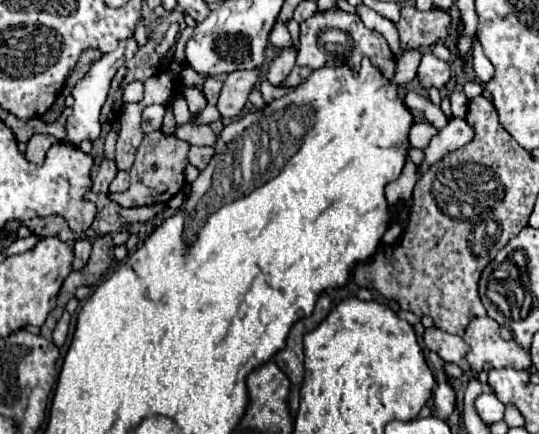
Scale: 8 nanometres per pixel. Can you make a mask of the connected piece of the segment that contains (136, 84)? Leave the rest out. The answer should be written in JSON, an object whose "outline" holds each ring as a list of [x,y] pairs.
{"outline":[[[133,81],[125,87],[123,91],[123,101],[125,103],[137,103],[143,99],[143,83],[141,81]]]}

